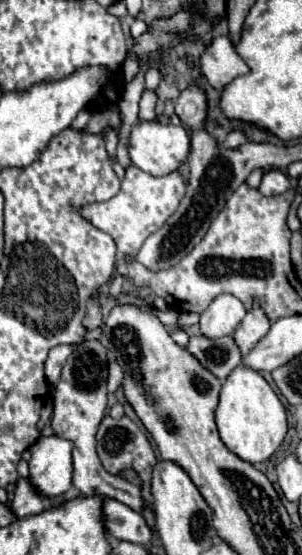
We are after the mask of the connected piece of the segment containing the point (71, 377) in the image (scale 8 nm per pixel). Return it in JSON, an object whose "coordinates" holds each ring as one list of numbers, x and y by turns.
{"coordinates":[[89,340,79,344,73,350,73,354,67,358,67,364,63,366,61,372,61,380,53,392,53,404,55,404,51,418,53,432,59,438,73,442,73,486,85,496,99,492,107,498,115,498,127,504,137,512,145,510,147,504,141,496,141,488,129,484,119,476,109,474,95,452,95,434,107,410,107,354,105,354,105,346,99,340]]}

